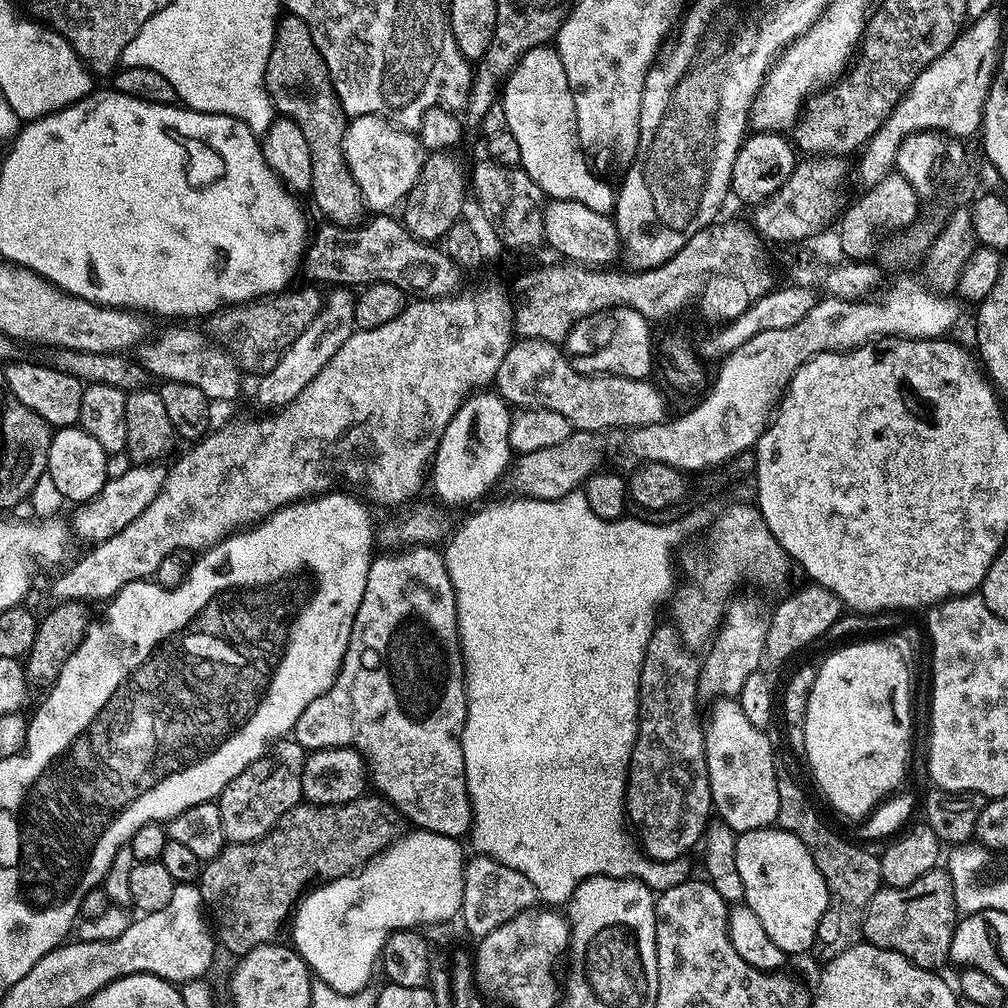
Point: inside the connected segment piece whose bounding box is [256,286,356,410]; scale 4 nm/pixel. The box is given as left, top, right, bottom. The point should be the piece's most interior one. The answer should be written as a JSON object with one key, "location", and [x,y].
{"location":[303,361]}

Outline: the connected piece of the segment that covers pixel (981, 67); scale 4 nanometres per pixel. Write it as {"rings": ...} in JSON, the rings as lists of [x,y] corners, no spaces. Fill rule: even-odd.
{"rings":[[[995,11],[977,17],[961,31],[955,42],[905,92],[886,122],[859,153],[860,180],[864,186],[873,186],[886,178],[896,166],[896,155],[908,136],[920,132],[939,133],[953,138],[965,138],[981,131],[984,122],[986,94],[992,85],[996,65],[1000,62],[1000,20]]]}

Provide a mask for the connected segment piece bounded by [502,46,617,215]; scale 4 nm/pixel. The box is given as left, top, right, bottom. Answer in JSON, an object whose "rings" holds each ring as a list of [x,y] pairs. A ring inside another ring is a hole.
{"rings":[[[543,46],[530,50],[512,67],[512,73],[502,85],[502,103],[506,110],[506,130],[514,134],[518,142],[520,155],[519,167],[534,183],[537,189],[549,201],[569,200],[580,202],[598,214],[609,215],[616,207],[617,189],[612,188],[604,180],[595,176],[589,157],[584,155],[578,138],[578,118],[574,98],[570,90],[570,82],[566,82],[566,66],[562,66],[562,58],[556,53],[555,47]]]}

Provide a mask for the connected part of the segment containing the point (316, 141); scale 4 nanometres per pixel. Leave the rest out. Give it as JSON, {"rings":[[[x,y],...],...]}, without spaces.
{"rings":[[[284,14],[277,20],[274,46],[266,62],[264,85],[268,97],[272,99],[273,109],[283,119],[293,120],[298,130],[302,130],[306,146],[310,146],[310,199],[324,215],[323,219],[349,226],[361,223],[366,216],[366,205],[342,150],[346,117],[340,103],[336,101],[336,91],[328,77],[326,62],[322,54],[318,54],[314,38],[310,38],[310,26],[306,26],[302,18]]]}

